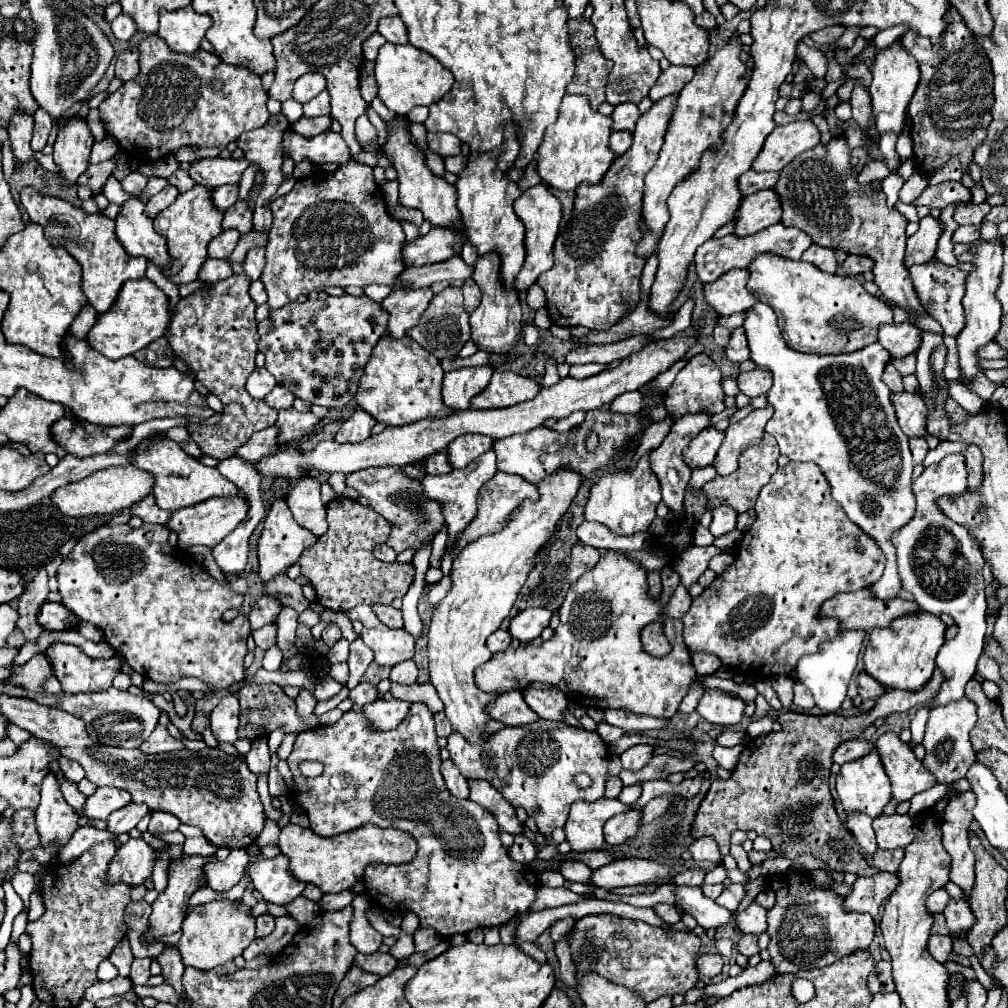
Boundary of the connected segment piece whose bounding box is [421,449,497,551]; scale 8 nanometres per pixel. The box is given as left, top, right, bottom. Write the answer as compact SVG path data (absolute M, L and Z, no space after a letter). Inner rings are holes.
M489 449L479 459L469 463L465 469L455 469L455 471L447 473L447 475L437 475L437 477L427 475L425 479L421 479L425 495L431 497L431 499L439 499L443 503L443 515L445 515L445 521L447 521L447 551L455 549L463 529L477 517L477 493L479 493L481 485L495 475L495 471L497 471L495 451Z

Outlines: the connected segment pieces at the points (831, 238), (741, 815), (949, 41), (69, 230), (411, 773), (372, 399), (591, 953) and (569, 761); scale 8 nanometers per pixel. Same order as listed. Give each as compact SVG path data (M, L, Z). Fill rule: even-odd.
M835 137L823 147L823 153L803 153L793 159L793 169L779 171L775 193L779 195L783 209L781 223L785 227L797 227L805 231L815 245L851 255L871 257L875 261L873 277L881 293L893 303L901 305L905 311L915 309L919 313L925 313L919 307L919 299L915 297L915 291L911 287L909 271L903 267L907 219L899 211L887 207L881 183L875 183L875 187L873 183L859 185L859 171L855 171L849 159L851 149L847 145L847 139ZM857 191L867 195L853 195Z
M785 711L777 717L781 723L779 733L751 739L739 757L731 779L715 779L707 797L703 799L691 835L713 837L721 855L729 855L729 837L735 829L755 831L769 837L773 849L787 859L795 859L801 853L811 853L829 863L839 873L855 873L859 877L871 877L875 871L855 849L855 839L841 823L833 807L829 793L829 769L833 765L831 755L835 747L849 739L859 739L869 725L869 713L843 717L839 713L829 715L805 715Z
M951 7L947 15L949 15L949 23L947 23L939 43L931 43L927 37L921 37L917 31L907 31L901 37L901 43L919 61L919 69L921 69L921 81L917 85L913 99L909 101L907 113L913 121L911 137L915 143L913 151L915 151L917 169L923 173L933 173L933 171L941 169L951 157L957 157L963 163L963 167L967 169L969 161L973 159L975 149L985 141L987 127L991 123L991 107L993 107L991 63L989 63L983 47L977 43L975 35L967 29L963 17L955 11L955 7Z
M23 187L19 199L29 215L29 221L41 225L47 239L59 241L59 245L65 247L79 261L79 265L83 267L83 293L87 295L89 305L95 307L97 313L105 313L111 309L121 285L127 279L137 279L145 275L147 261L127 255L123 245L115 237L113 219L105 217L103 213L85 213L59 197L41 195L33 187Z
M413 703L407 719L403 719L403 723L393 731L373 731L363 711L351 709L343 713L343 717L333 725L319 725L313 731L299 733L287 763L297 783L297 791L291 795L295 803L305 809L311 829L317 835L331 837L353 831L365 823L375 823L377 827L407 831L417 841L417 853L411 863L373 863L365 867L363 883L369 887L367 895L375 907L389 911L409 909L419 917L421 927L431 927L447 939L459 933L469 933L477 927L499 927L513 917L529 911L529 905L535 901L539 885L535 879L537 875L533 873L531 865L511 861L507 849L499 839L497 819L471 799L455 799L447 791L445 781L439 773L441 757L433 713L427 709L427 705ZM303 761L321 761L325 769L319 777L305 777L299 771L299 765Z
M385 333L375 345L369 363L365 365L365 375L359 383L355 401L361 409L371 413L379 423L385 425L413 423L425 417L443 417L453 413L443 405L441 399L443 375L445 373L439 365L439 359L425 351L417 341L407 335L393 339L389 333Z
M585 915L579 919L571 931L571 955L577 971L591 971L599 973L601 977L609 979L611 983L629 987L643 995L643 999L655 1001L661 995L677 995L687 993L697 983L697 969L695 959L697 951L701 947L701 939L695 933L679 933L679 931L665 931L651 927L643 921L635 919L623 919L617 915Z
M539 719L531 725L523 725L523 727L503 727L501 731L489 735L483 743L469 743L461 733L451 733L447 737L447 751L451 753L451 761L459 767L459 771L463 773L463 777L467 781L479 781L485 779L489 781L497 791L503 793L503 797L513 805L513 807L523 807L527 811L529 817L533 817L537 821L539 831L549 837L553 833L553 829L557 827L565 827L567 817L569 817L569 807L575 801L597 801L599 797L603 797L605 791L605 775L607 775L607 765L609 765L609 749L607 743L603 743L603 739L595 733L595 731L585 731L585 729L577 729L577 727L555 727L555 723ZM487 753L491 757L491 763L485 765L483 763L483 755ZM577 773L587 773L593 779L593 785L589 789L579 789L573 783L573 777Z

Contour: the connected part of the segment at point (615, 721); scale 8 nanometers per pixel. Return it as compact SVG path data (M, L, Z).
M605 711L605 721L609 725L621 727L625 733L629 731L651 731L651 729L663 729L669 721L667 719L655 719L655 717L647 717L647 715L637 715L631 711Z

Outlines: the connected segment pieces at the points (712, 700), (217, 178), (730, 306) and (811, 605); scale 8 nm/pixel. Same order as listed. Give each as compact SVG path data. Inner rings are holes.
M707 689L697 705L697 713L715 725L737 725L743 717L745 703L733 693L719 689Z
M203 157L191 163L189 177L205 187L221 187L227 183L239 183L241 175L248 167L246 159L223 159L223 157Z
M733 269L731 273L721 275L721 279L703 287L707 303L719 315L733 315L751 309L757 303L757 297L747 291L747 279L747 269Z
M789 461L785 467L779 467L777 473L771 477L771 481L763 487L763 491L759 493L757 505L755 505L755 513L757 519L751 525L751 529L743 535L743 541L737 545L737 553L735 553L735 565L729 567L729 571L725 571L723 575L717 575L717 579L699 595L693 599L691 609L683 615L683 641L687 645L689 651L707 651L717 655L727 667L735 667L745 671L747 665L747 677L755 677L755 679L767 679L767 677L775 677L775 675L789 675L795 671L795 663L809 653L815 653L817 647L825 641L831 641L839 635L839 621L837 619L819 619L819 607L823 605L823 601L831 599L837 593L843 591L857 591L863 587L869 587L871 583L875 583L879 579L879 575L883 575L883 551L879 551L879 547L875 547L875 543L871 543L871 539L867 539L867 535L863 535L863 531L859 531L859 527L855 527L847 515L843 515L843 507L839 507L839 503L835 503L835 499L831 499L831 487L827 483L827 479L823 477L823 473L819 471L819 467L815 463L795 463Z

